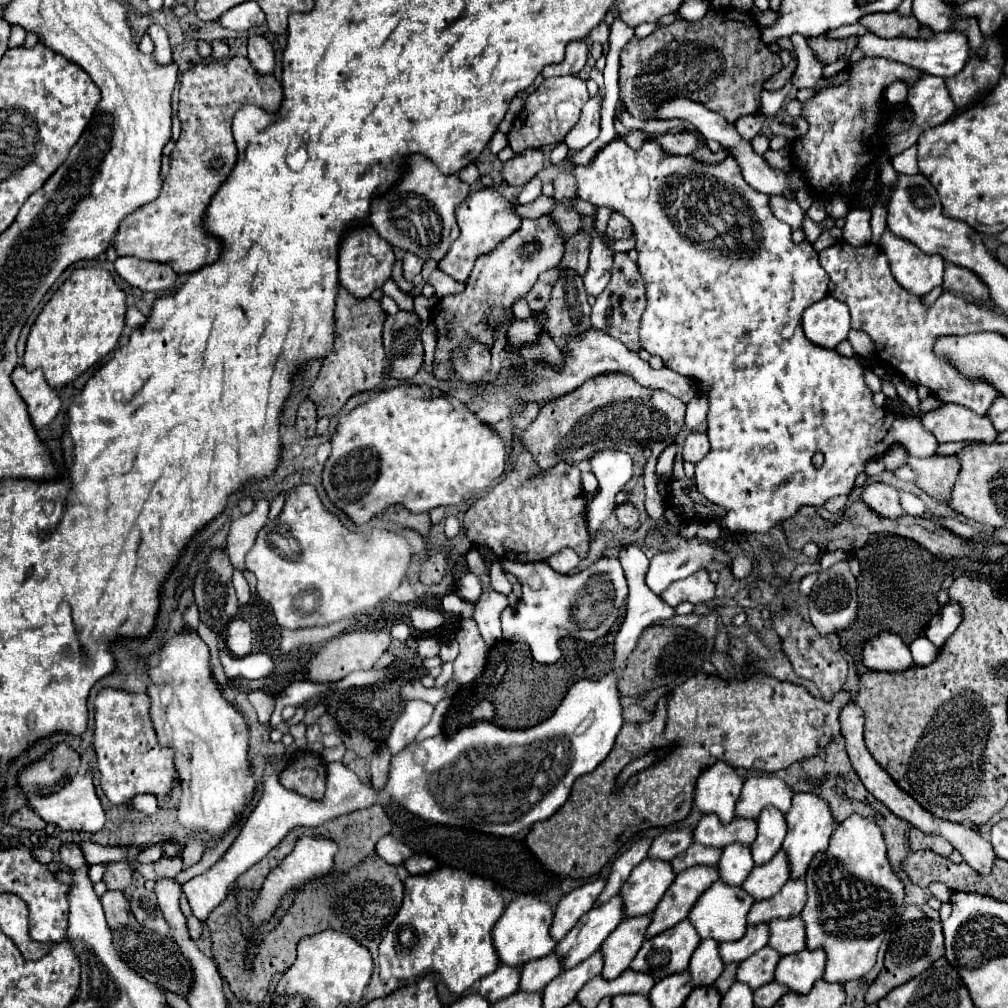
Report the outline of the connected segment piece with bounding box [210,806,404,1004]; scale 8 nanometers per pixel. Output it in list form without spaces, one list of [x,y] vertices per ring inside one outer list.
[[[370,806],[366,810],[360,810],[360,818],[348,818],[348,830],[292,830],[288,832],[288,836],[276,846],[272,848],[272,852],[268,856],[264,856],[258,864],[254,864],[250,868],[250,874],[242,874],[238,878],[238,886],[240,888],[250,888],[250,890],[260,890],[266,874],[292,850],[292,842],[296,840],[296,836],[300,834],[322,834],[322,836],[328,836],[332,840],[338,842],[340,850],[338,850],[338,856],[336,856],[336,872],[346,872],[348,876],[340,876],[336,878],[336,882],[330,882],[330,884],[324,884],[324,882],[308,882],[304,884],[296,898],[296,902],[292,904],[292,908],[286,912],[286,916],[282,918],[282,922],[276,926],[276,930],[272,930],[268,934],[268,938],[264,942],[258,942],[258,954],[254,958],[254,964],[252,964],[252,970],[246,970],[244,968],[244,944],[248,944],[246,940],[246,934],[238,928],[238,920],[234,918],[234,898],[228,896],[226,902],[222,902],[222,936],[210,936],[212,940],[212,954],[214,954],[214,962],[218,966],[218,972],[226,978],[230,990],[234,992],[236,998],[240,1000],[248,1000],[250,1004],[262,1004],[264,1002],[264,996],[268,992],[268,986],[270,986],[270,980],[276,976],[276,974],[284,974],[296,960],[296,946],[294,944],[294,936],[314,936],[318,932],[324,932],[324,930],[338,930],[338,932],[344,932],[346,936],[382,936],[384,930],[388,928],[390,920],[398,914],[400,906],[402,906],[402,896],[404,896],[404,884],[402,880],[398,878],[396,874],[396,868],[392,864],[386,864],[382,858],[370,858],[366,860],[366,856],[374,850],[378,838],[386,836],[390,832],[390,818],[386,816],[384,808],[382,806]]]

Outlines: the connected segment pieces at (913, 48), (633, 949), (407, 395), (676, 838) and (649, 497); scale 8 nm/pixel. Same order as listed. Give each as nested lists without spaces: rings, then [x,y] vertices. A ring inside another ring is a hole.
[[[938,32],[930,40],[914,40],[914,38],[890,38],[888,40],[888,38],[878,38],[874,34],[864,34],[858,38],[856,48],[860,48],[864,52],[864,56],[894,60],[894,62],[918,68],[926,74],[940,76],[940,78],[948,78],[948,76],[958,74],[968,60],[966,36],[958,34],[958,32]]]
[[[638,916],[638,918],[626,918],[622,920],[616,930],[604,940],[600,946],[600,952],[604,956],[604,968],[600,976],[604,980],[618,978],[636,956],[638,948],[644,942],[644,932],[650,924],[650,916]]]
[[[396,386],[388,392],[380,392],[374,398],[370,398],[370,402],[354,408],[350,414],[340,418],[340,426],[336,430],[336,434],[332,436],[332,454],[328,458],[328,462],[324,464],[324,490],[328,492],[328,498],[340,508],[344,510],[356,524],[364,524],[370,518],[382,514],[390,504],[404,504],[410,512],[430,512],[432,508],[438,506],[458,506],[462,502],[466,502],[466,496],[476,496],[488,490],[488,486],[502,476],[506,468],[506,452],[504,452],[504,440],[490,428],[486,426],[474,412],[470,412],[466,406],[458,408],[458,402],[446,396],[426,396],[426,390],[420,386]]]
[[[676,830],[676,832],[664,832],[654,838],[648,858],[656,858],[662,862],[672,862],[674,856],[680,856],[688,846],[692,844],[692,830]]]
[[[612,374],[596,376],[596,380],[584,382],[572,394],[544,404],[538,418],[522,432],[522,444],[524,444],[526,450],[532,452],[534,460],[538,462],[540,468],[550,468],[550,466],[558,464],[560,460],[566,460],[566,462],[586,460],[594,452],[604,450],[604,448],[614,448],[616,444],[636,444],[636,446],[642,446],[642,448],[650,448],[652,456],[648,460],[648,472],[644,472],[644,488],[646,488],[644,508],[646,508],[650,518],[658,520],[664,514],[666,504],[658,494],[658,478],[654,474],[654,466],[656,466],[656,460],[658,460],[660,452],[668,444],[672,444],[676,440],[678,432],[682,430],[684,412],[686,412],[686,404],[680,402],[678,398],[674,398],[672,394],[656,392],[654,388],[644,388],[644,386],[636,384],[636,380],[632,380],[630,376],[612,376]]]

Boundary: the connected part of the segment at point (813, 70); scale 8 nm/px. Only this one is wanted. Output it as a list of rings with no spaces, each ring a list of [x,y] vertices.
[[[792,34],[790,42],[792,42],[792,46],[796,50],[796,58],[798,58],[798,68],[792,74],[792,88],[796,88],[796,90],[810,88],[822,78],[822,68],[824,66],[814,58],[814,54],[808,48],[804,36]]]

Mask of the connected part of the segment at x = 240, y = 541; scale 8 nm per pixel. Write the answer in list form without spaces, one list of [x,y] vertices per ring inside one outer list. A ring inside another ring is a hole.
[[[256,500],[252,512],[240,516],[238,520],[234,520],[230,524],[226,554],[230,556],[232,566],[244,570],[244,556],[254,546],[256,534],[262,530],[262,526],[268,520],[268,506],[270,506],[270,502]]]

